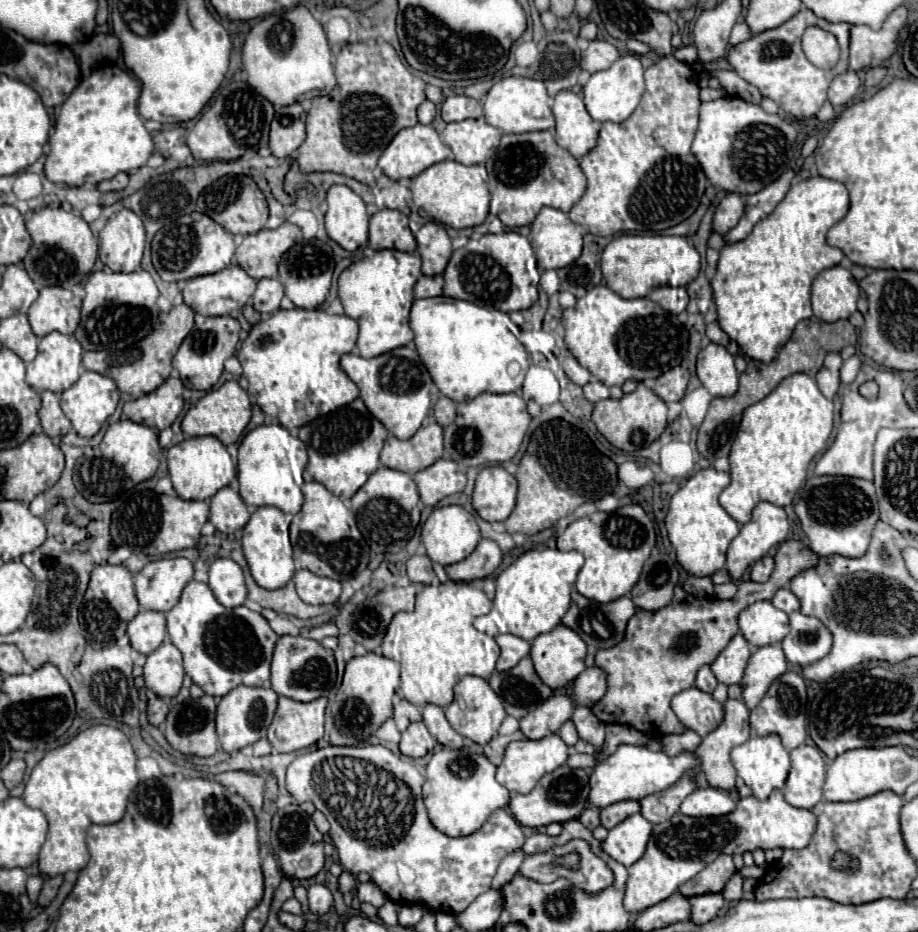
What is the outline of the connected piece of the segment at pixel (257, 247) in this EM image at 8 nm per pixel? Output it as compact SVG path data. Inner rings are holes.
M284 222L276 230L260 230L244 236L244 242L236 248L236 260L248 276L254 280L278 278L278 262L282 254L294 244L298 226Z

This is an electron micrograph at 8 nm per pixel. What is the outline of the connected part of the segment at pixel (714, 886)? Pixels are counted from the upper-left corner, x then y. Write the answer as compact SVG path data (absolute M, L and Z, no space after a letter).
M718 856L712 864L708 864L702 872L698 872L694 878L684 882L678 890L688 898L708 892L722 892L724 884L732 878L734 872L736 868L732 856Z

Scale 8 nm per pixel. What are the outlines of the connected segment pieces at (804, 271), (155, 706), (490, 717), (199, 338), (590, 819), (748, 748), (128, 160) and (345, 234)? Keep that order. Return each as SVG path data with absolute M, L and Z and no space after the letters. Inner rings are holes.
M814 176L796 182L772 216L760 220L748 238L720 250L712 292L720 328L738 342L744 356L770 364L790 340L794 326L812 316L810 284L818 272L836 266L844 254L826 244L826 232L848 212L848 190L836 180Z
M160 696L150 698L148 700L148 720L150 720L150 724L160 726L166 720L166 716L168 716L168 704L166 704L166 700L160 698Z
M464 676L456 688L454 688L454 700L450 706L444 708L448 722L452 724L452 728L462 734L464 738L470 738L478 744L486 744L490 742L490 738L498 732L502 720L506 718L504 712L504 704L502 700L496 696L496 692L492 692L492 688L488 686L488 682L480 676Z
M232 316L206 318L204 324L194 326L174 356L174 368L178 370L182 382L194 390L210 390L224 370L224 360L234 354L236 344L240 340L238 334L240 322L234 320Z
M588 808L582 812L582 816L578 818L588 830L594 830L600 826L600 810L598 808Z
M754 734L754 736L750 736L750 740L746 740L744 744L736 746L732 750L732 764L738 772L738 776L754 792L754 796L758 800L766 800L772 790L784 786L788 770L790 770L790 756L788 756L788 750L782 746L780 736L776 736L776 734L756 736Z
M94 70L82 80L72 96L55 111L54 134L46 156L44 174L50 182L82 186L114 178L118 172L130 172L148 162L154 144L150 132L138 116L136 100L140 84L128 70Z
M336 184L328 190L326 232L344 250L354 252L368 244L368 212L364 200L348 186Z

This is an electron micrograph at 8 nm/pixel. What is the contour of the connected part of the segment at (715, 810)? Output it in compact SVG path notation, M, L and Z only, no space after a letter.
M698 788L692 792L680 806L680 812L686 816L724 816L736 808L730 794L718 788Z

